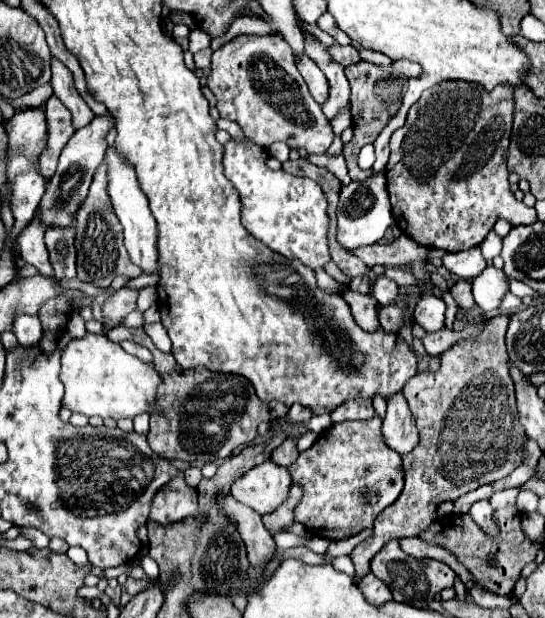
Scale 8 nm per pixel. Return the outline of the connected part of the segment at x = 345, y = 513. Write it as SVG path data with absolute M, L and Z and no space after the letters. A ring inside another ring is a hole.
M375 413L373 419L367 421L343 421L327 429L319 435L315 445L303 453L299 459L289 467L291 477L299 477L299 485L303 485L303 499L295 507L295 523L301 523L309 529L315 537L325 537L329 541L339 541L361 533L363 529L371 529L375 517L391 505L401 489L403 489L403 469L401 469L401 455L391 451L381 437L381 423L383 419Z

